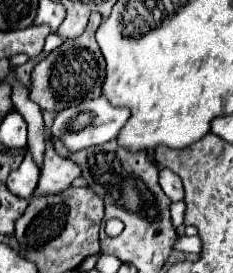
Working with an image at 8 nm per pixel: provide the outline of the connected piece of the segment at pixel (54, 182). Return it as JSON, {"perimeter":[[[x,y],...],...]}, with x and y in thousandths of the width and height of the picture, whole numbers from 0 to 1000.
{"perimeter":[[[202,498],[202,557],[193,557],[193,593],[185,593],[185,630],[176,630],[150,711],[167,711],[167,718],[245,711],[245,703],[296,689],[305,667],[339,645],[348,645],[348,608],[296,579],[253,571],[227,549],[219,513]]]}

